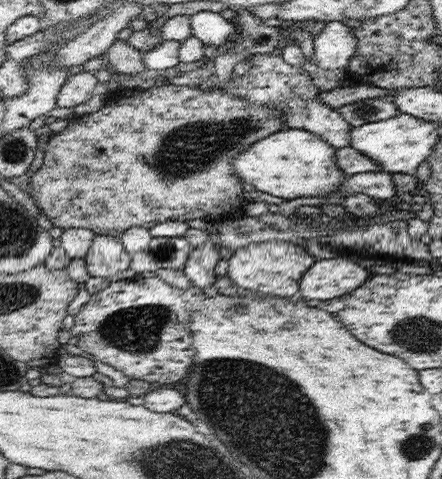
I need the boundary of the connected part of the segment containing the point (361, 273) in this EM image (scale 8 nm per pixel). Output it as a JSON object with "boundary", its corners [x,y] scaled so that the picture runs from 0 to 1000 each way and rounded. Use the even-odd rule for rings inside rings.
{"boundary":[[[765,537],[758,541],[731,541],[708,549],[708,557],[686,574],[681,582],[681,616],[690,624],[753,624],[790,612],[794,603],[817,599],[839,566],[833,553],[799,545],[803,537],[781,541]]]}

